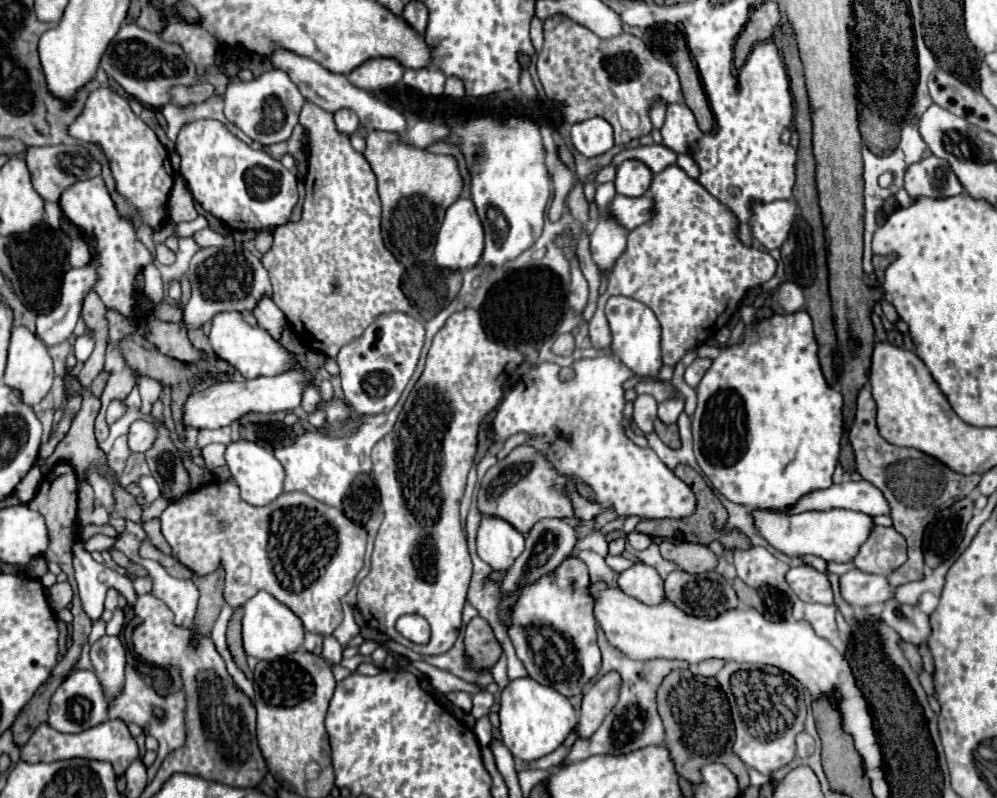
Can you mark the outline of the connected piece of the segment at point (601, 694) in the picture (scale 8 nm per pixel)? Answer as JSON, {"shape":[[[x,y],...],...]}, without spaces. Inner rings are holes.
{"shape":[[[609,671],[605,673],[591,689],[585,691],[583,695],[583,707],[581,707],[581,717],[577,725],[579,737],[591,737],[595,729],[603,723],[603,717],[611,713],[615,707],[615,701],[619,697],[619,673]]]}

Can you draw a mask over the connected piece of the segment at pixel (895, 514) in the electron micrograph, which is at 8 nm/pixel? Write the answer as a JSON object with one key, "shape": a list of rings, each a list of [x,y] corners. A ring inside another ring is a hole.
{"shape":[[[857,413],[855,423],[849,431],[851,445],[855,449],[857,459],[857,471],[865,481],[871,481],[875,487],[879,487],[885,495],[885,499],[891,503],[891,519],[893,527],[907,539],[909,545],[909,559],[903,563],[897,571],[889,575],[889,583],[893,587],[899,587],[909,581],[921,581],[925,563],[923,563],[923,531],[933,521],[933,517],[945,509],[951,507],[957,499],[967,497],[981,481],[981,475],[961,475],[951,471],[947,465],[943,465],[939,459],[919,451],[919,449],[907,449],[907,447],[895,447],[887,443],[875,425],[875,413]]]}

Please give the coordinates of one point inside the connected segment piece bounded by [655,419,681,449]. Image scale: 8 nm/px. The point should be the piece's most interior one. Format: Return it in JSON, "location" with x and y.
{"location":[668,433]}

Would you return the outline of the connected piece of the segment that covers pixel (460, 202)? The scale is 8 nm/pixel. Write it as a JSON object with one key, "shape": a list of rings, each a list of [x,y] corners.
{"shape":[[[459,197],[455,203],[449,205],[445,219],[443,219],[443,225],[439,229],[439,235],[437,235],[437,245],[435,245],[437,265],[447,267],[447,269],[459,269],[459,271],[475,267],[477,261],[481,259],[481,253],[483,253],[483,239],[485,239],[483,225],[477,217],[473,201]]]}

